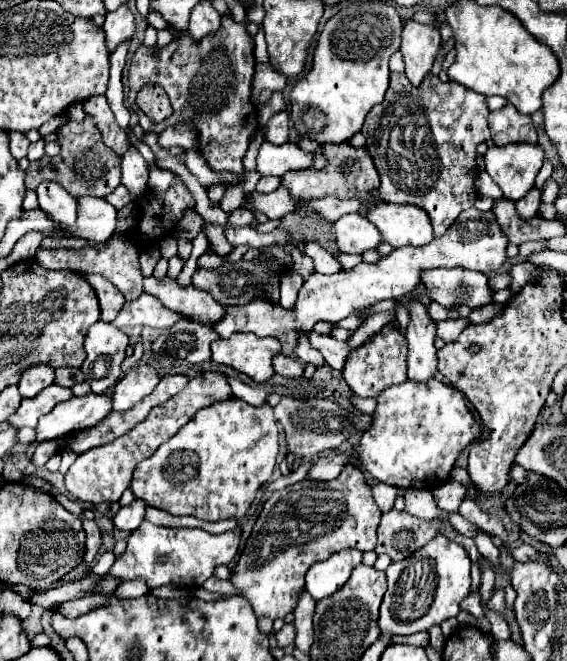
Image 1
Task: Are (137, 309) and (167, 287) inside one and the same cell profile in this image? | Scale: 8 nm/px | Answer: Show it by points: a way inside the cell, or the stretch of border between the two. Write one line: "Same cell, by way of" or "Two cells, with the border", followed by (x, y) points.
Two cells, with the border (143, 291), (156, 296), (166, 308), (171, 308), (179, 315), (184, 315), (186, 320)

